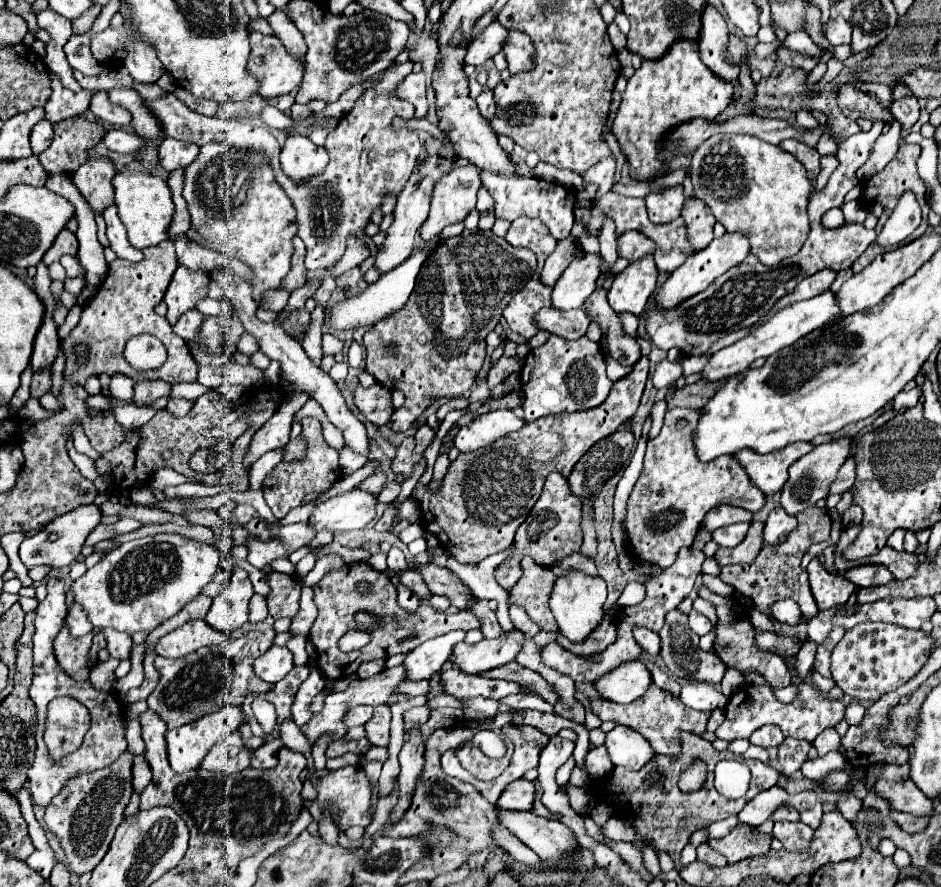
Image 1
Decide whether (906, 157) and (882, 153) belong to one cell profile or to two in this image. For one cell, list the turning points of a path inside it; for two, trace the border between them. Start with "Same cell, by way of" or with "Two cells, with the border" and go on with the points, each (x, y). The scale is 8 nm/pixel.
Two cells, with the border (862, 183), (869, 181), (875, 174), (885, 169), (885, 166), (897, 155), (898, 143), (902, 139)

